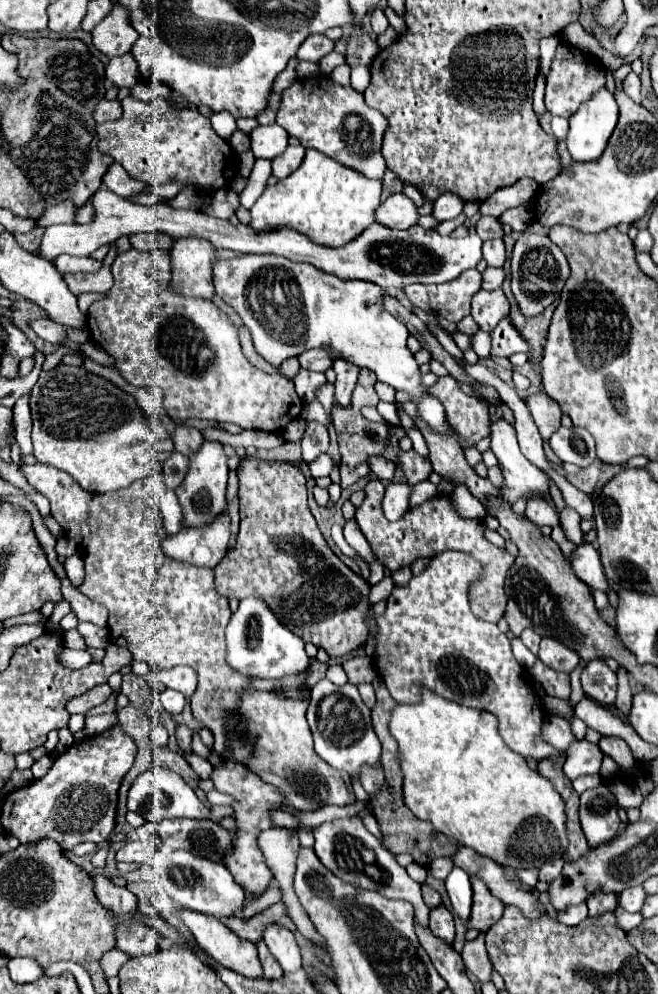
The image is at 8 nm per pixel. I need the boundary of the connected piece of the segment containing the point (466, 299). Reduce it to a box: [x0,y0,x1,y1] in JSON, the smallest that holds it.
[404,269,482,323]

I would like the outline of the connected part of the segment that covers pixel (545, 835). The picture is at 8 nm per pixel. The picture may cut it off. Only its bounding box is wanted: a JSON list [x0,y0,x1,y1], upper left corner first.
[390,689,568,869]

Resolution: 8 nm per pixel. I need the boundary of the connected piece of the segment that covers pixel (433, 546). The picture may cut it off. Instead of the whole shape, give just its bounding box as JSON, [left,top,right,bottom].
[354,479,514,623]

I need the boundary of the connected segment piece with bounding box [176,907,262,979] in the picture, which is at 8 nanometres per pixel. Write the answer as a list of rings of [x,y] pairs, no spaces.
[[[180,907],[176,911],[176,917],[184,923],[184,927],[194,935],[196,943],[200,945],[200,949],[204,949],[218,965],[228,967],[232,971],[245,977],[262,977],[262,965],[258,957],[256,945],[248,939],[238,937],[234,931],[230,931],[222,921],[218,921],[216,917],[208,917],[204,913],[196,913],[196,911],[188,911],[184,907]]]

